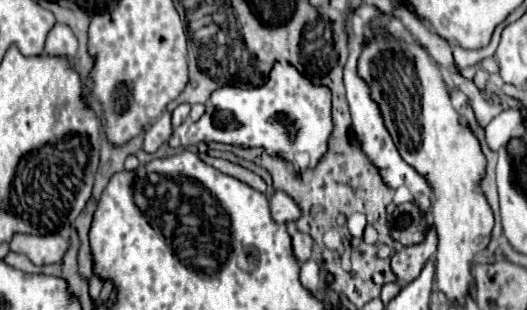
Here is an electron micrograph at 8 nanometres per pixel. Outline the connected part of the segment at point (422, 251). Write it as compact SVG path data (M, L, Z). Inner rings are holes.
M428 226L428 234L424 234L424 242L416 246L406 246L400 252L392 256L392 270L398 276L398 280L404 280L406 284L420 274L424 268L424 262L436 256L436 230L434 226Z

